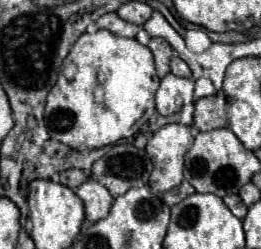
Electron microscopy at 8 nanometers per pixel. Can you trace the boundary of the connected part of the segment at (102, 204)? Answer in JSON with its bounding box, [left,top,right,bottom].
[77,180,113,222]

